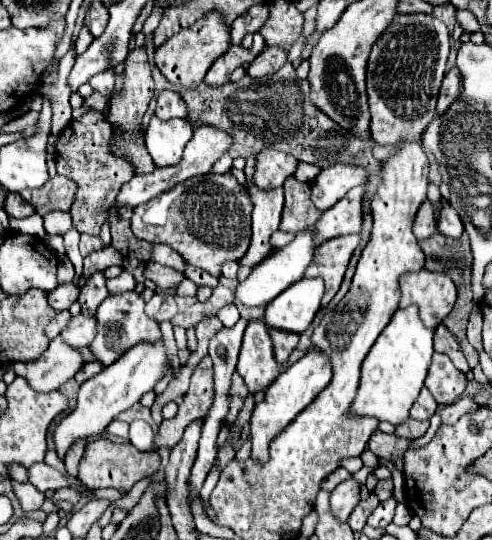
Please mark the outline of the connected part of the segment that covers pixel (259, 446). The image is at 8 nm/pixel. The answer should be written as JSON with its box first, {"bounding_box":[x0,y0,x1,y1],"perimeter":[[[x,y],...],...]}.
{"bounding_box":[251,350,331,464],"perimeter":[[[309,350],[303,358],[299,358],[287,372],[279,374],[275,382],[267,388],[265,398],[255,404],[253,416],[251,416],[251,460],[257,464],[269,462],[269,444],[273,438],[285,430],[299,412],[303,412],[315,396],[329,384],[331,380],[331,366],[325,354],[315,354],[315,350]]]}

